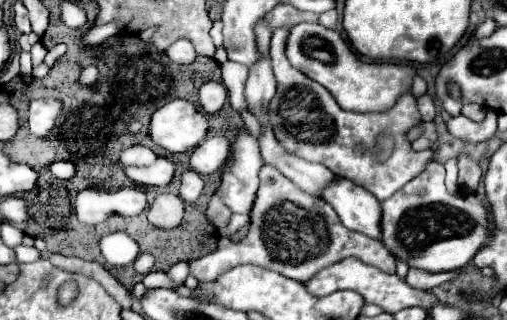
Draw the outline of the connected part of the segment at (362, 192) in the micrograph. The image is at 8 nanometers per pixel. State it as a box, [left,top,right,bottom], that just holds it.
[321,176,381,238]

